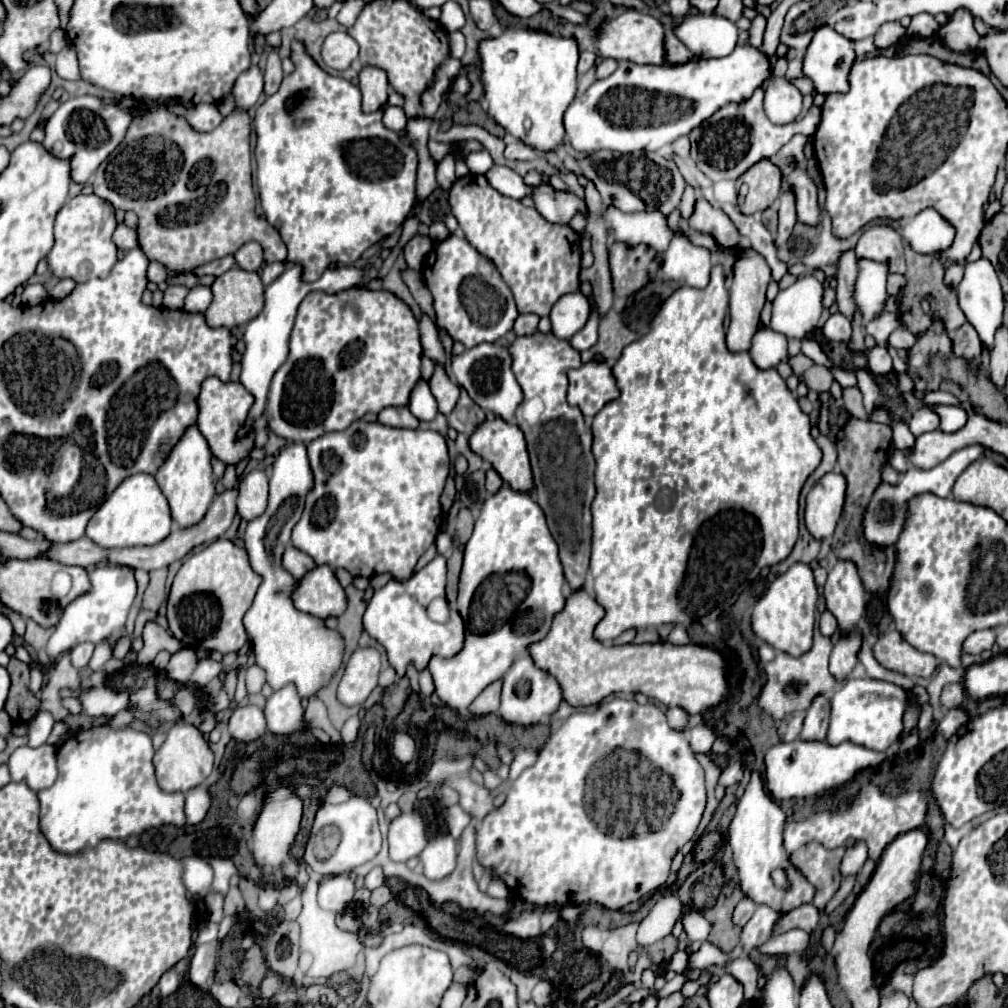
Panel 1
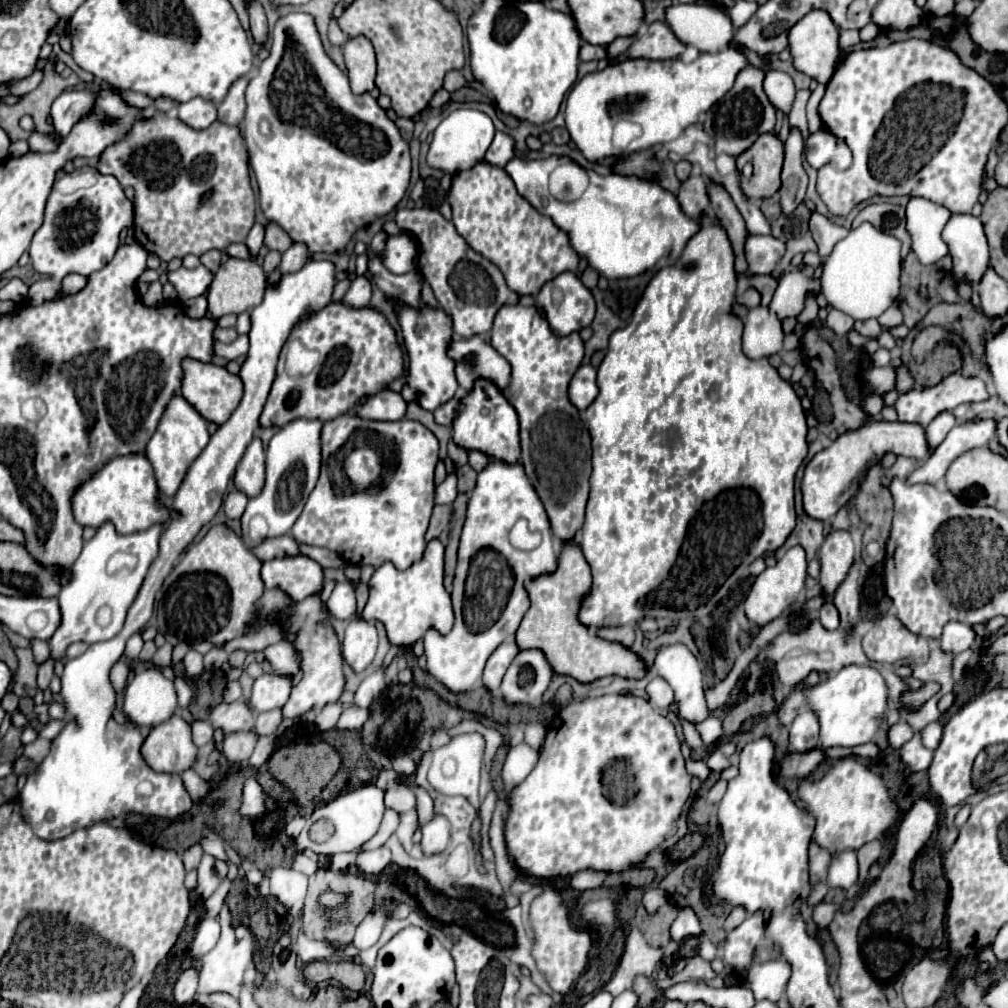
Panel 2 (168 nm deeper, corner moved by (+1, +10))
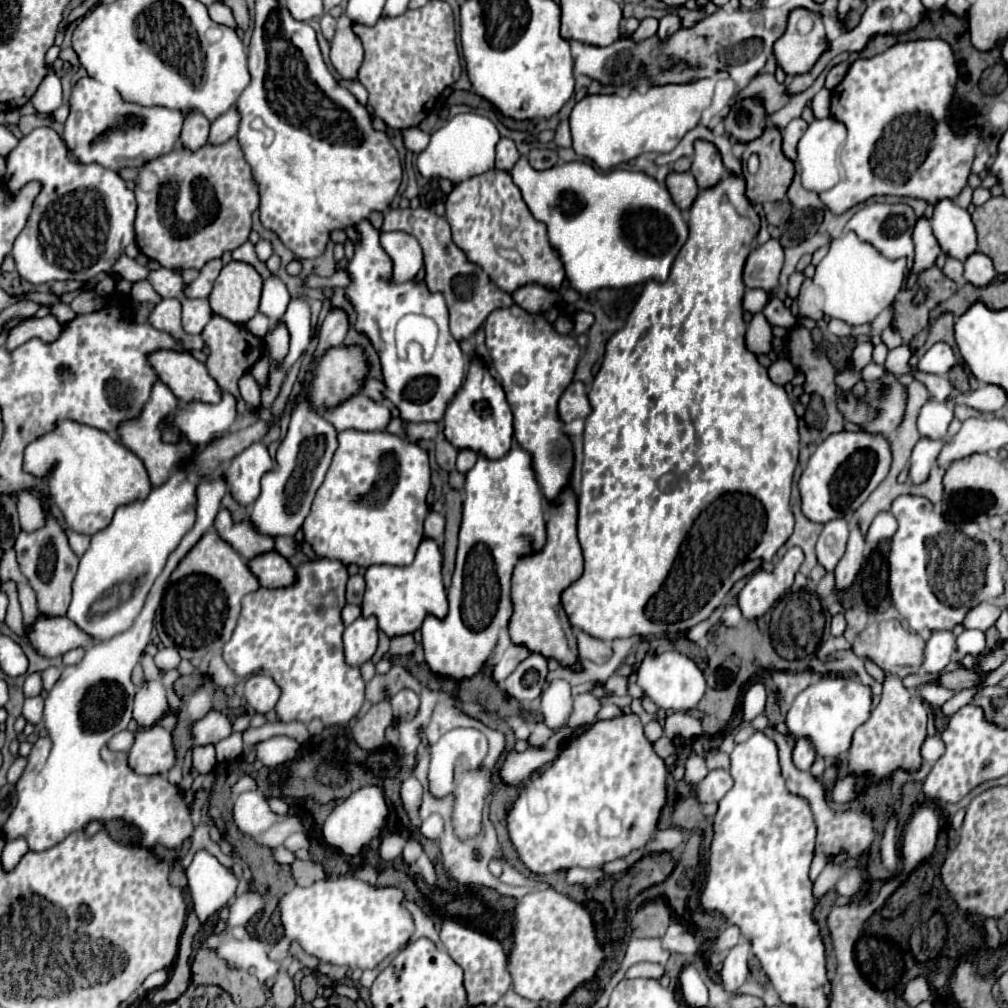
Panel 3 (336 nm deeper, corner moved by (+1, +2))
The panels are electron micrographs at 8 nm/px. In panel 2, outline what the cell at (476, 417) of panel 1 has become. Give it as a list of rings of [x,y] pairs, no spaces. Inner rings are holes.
[[[453,398],[453,400],[449,400],[447,404],[443,404],[443,406],[439,406],[433,414],[435,414],[435,422],[437,424],[445,424],[445,426],[451,426],[453,424],[453,420],[455,420],[455,414],[457,414],[457,410],[461,408],[461,400],[459,398]]]

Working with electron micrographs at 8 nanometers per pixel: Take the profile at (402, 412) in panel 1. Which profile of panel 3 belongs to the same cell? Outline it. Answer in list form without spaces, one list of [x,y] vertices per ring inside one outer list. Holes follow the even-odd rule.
[[[355,394],[355,398],[347,398],[347,402],[339,402],[335,410],[323,410],[323,418],[329,420],[337,432],[343,430],[385,430],[391,420],[391,412],[387,406],[373,402],[365,394]]]

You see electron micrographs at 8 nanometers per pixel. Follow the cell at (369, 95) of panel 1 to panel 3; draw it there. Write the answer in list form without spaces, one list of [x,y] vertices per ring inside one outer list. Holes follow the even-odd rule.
[[[341,14],[337,18],[335,36],[329,42],[331,52],[329,60],[341,78],[357,78],[357,70],[363,62],[363,46],[361,40],[351,30],[351,20]]]

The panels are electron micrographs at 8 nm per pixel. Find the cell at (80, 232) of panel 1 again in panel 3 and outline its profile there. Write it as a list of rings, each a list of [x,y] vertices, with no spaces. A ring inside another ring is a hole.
[[[41,126],[23,136],[19,144],[7,154],[5,164],[7,170],[1,180],[11,196],[15,196],[25,184],[33,180],[41,184],[41,192],[35,196],[31,214],[27,218],[27,226],[15,238],[11,248],[11,256],[23,280],[31,284],[45,284],[55,280],[91,280],[101,272],[109,272],[115,260],[123,254],[123,250],[135,240],[133,220],[137,202],[133,190],[127,188],[125,180],[115,170],[103,168],[99,164],[85,166],[73,162],[67,154],[67,146],[53,128]]]

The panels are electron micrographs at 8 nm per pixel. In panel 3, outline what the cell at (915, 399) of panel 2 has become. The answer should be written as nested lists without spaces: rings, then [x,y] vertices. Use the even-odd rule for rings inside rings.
[[[981,384],[975,392],[969,394],[955,394],[949,398],[953,404],[967,404],[981,412],[997,412],[1005,406],[1007,394],[1003,394],[1001,386],[987,386]]]

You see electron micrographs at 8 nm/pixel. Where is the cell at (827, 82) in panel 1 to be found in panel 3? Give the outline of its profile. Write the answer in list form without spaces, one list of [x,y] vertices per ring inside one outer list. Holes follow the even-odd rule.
[[[797,8],[789,14],[787,28],[773,46],[773,54],[777,58],[777,64],[789,76],[809,72],[825,50],[827,50],[827,38],[825,38],[823,22],[815,12],[805,10],[805,8]],[[801,18],[813,20],[811,32],[801,34],[797,30],[797,22]]]

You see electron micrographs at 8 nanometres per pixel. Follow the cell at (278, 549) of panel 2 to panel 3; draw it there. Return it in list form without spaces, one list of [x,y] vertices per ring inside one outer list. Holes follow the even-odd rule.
[[[227,508],[219,510],[219,514],[215,518],[215,530],[229,546],[233,546],[233,550],[239,556],[243,554],[243,560],[251,560],[263,552],[273,550],[271,536],[259,534],[249,520],[235,522]]]

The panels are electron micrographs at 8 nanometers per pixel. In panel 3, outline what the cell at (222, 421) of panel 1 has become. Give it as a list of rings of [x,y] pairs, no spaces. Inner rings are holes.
[[[155,350],[147,356],[157,378],[171,388],[181,402],[219,402],[221,388],[207,374],[205,364],[193,358],[191,352],[183,350]]]

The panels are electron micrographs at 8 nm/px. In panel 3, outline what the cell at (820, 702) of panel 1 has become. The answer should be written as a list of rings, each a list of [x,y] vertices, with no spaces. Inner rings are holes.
[[[797,738],[795,750],[793,750],[793,764],[799,770],[809,770],[815,760],[815,750],[807,738]]]

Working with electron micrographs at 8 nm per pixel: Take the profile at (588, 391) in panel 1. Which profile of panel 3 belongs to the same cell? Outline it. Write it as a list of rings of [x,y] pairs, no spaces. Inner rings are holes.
[[[573,382],[567,386],[563,396],[559,398],[559,418],[567,424],[577,416],[587,418],[591,414],[591,404],[585,396],[583,382]]]

